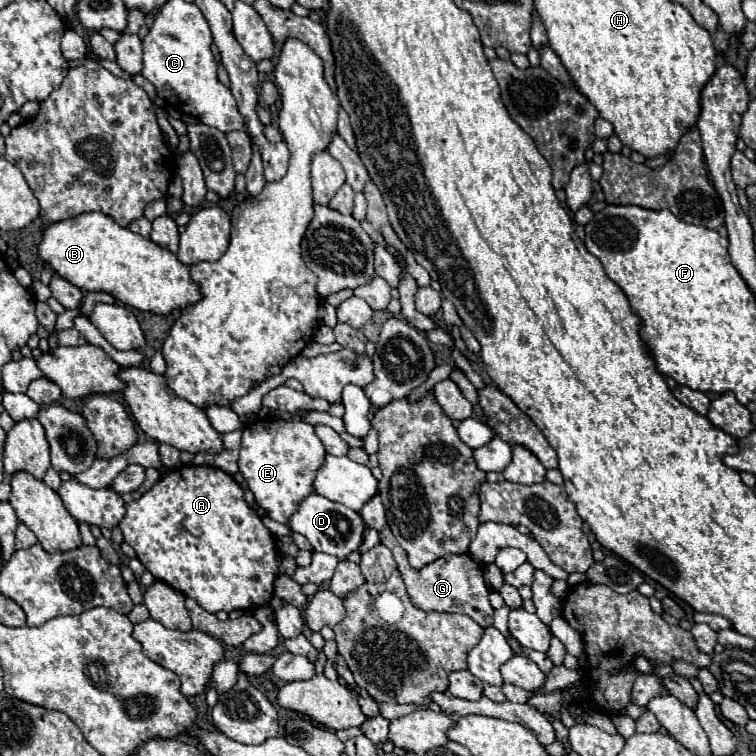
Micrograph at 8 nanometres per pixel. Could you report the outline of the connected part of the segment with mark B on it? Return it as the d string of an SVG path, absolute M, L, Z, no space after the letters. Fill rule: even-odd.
M83 213L73 219L51 223L39 245L41 261L47 261L57 275L81 291L105 291L117 301L139 311L169 315L203 299L201 287L191 279L189 265L181 263L175 253L161 249L151 239L119 227L103 213Z

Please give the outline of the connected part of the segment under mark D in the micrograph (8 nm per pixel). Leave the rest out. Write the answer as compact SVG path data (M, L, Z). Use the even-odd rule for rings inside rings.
M311 493L309 497L303 499L299 511L291 517L289 529L305 535L309 539L309 543L313 545L313 551L323 551L337 559L347 559L347 555L357 551L357 547L361 545L365 523L361 519L361 515L355 513L353 509L349 509L341 503L329 501L317 493Z

